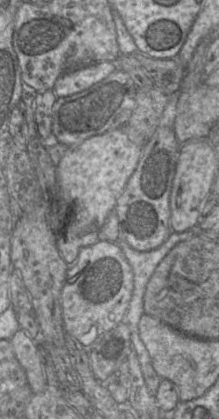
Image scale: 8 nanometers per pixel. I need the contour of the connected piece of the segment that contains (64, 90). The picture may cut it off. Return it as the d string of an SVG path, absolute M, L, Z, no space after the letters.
M114 62L92 63L61 75L52 90L58 97L66 97L90 88L117 70Z

